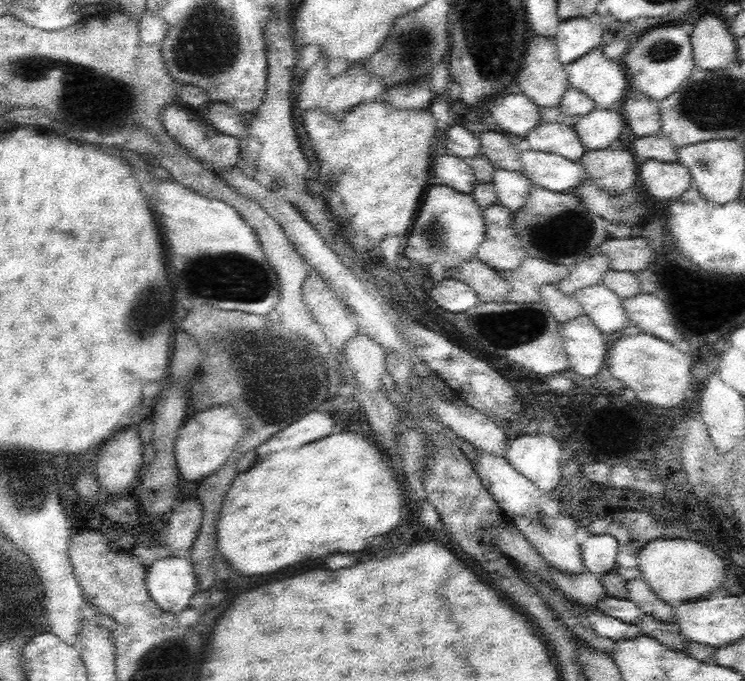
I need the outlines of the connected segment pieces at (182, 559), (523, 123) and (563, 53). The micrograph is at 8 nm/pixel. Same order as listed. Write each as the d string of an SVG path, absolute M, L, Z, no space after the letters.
M162 554L146 568L148 592L162 612L180 616L190 608L190 600L200 592L192 558L186 558L186 554Z
M506 94L492 98L490 114L496 122L494 130L508 132L512 136L528 136L532 128L538 128L540 114L538 104L534 104L524 94Z
M572 18L562 22L558 32L554 34L554 42L558 46L558 60L564 66L574 64L590 50L604 46L602 36L604 36L602 24L588 22L588 18Z

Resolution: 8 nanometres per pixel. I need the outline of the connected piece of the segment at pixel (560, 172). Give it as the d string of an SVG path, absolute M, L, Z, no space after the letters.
M522 152L522 170L520 170L536 188L548 192L570 192L576 190L588 172L578 160L566 160L550 152Z

